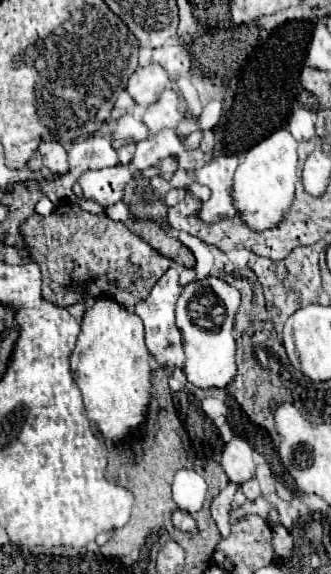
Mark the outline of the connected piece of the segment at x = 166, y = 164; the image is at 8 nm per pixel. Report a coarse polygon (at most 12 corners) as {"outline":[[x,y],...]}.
{"outline":[[172,157],[158,163],[160,177],[170,181],[172,173],[178,169]]}

